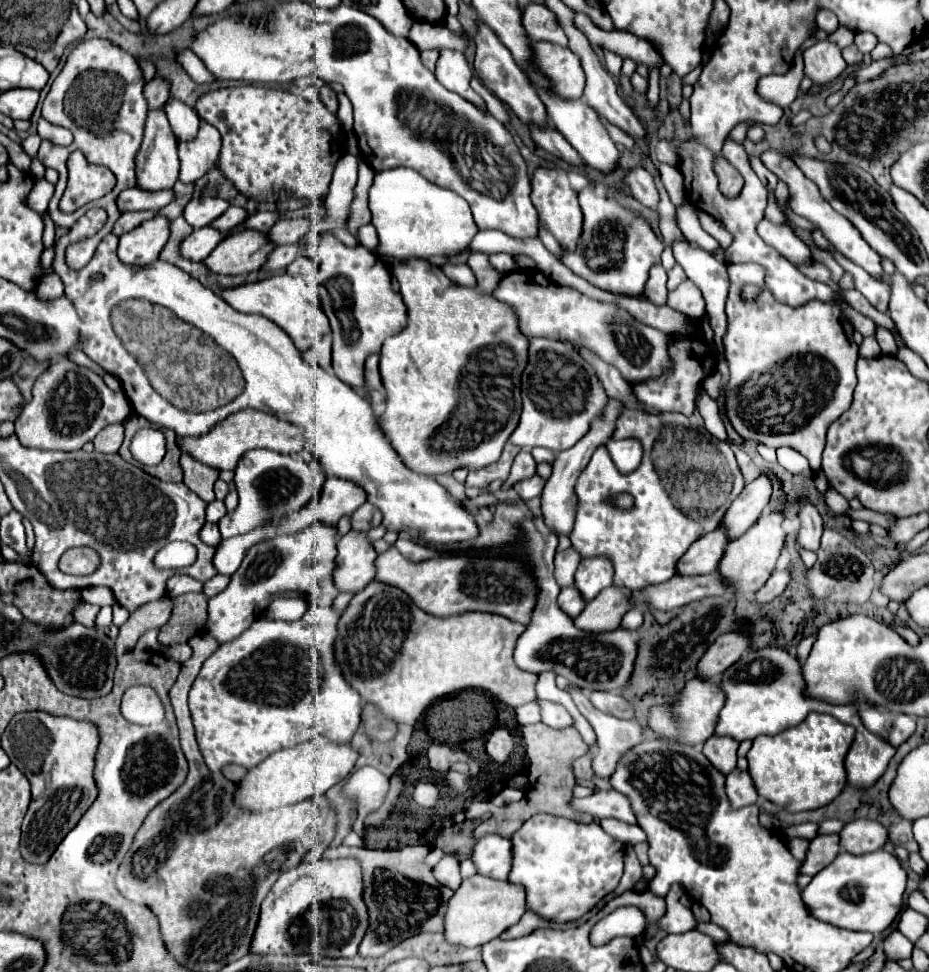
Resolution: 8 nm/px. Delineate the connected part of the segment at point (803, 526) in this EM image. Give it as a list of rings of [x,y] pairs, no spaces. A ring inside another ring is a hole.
[[[800,496],[798,506],[800,506],[800,512],[798,512],[798,518],[800,518],[798,542],[800,542],[804,548],[818,550],[818,546],[820,546],[820,536],[822,536],[822,530],[824,530],[822,516],[820,516],[818,508],[816,508],[806,496]]]

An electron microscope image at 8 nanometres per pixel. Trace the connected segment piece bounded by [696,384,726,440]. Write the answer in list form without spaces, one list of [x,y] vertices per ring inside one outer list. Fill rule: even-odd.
[[[702,384],[696,386],[696,394],[698,394],[696,396],[696,406],[698,406],[698,412],[704,418],[706,430],[710,434],[714,434],[718,440],[726,440],[726,430],[724,430],[724,424],[722,424],[722,418],[720,418],[716,402],[706,394],[706,390],[704,390]]]

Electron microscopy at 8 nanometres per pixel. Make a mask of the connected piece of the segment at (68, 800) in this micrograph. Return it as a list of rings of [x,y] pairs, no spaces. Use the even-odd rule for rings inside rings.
[[[22,712],[10,720],[6,732],[2,734],[2,750],[10,756],[12,764],[16,764],[32,784],[32,802],[24,816],[22,838],[20,838],[20,852],[26,862],[46,864],[54,854],[56,846],[78,824],[82,814],[96,800],[96,784],[92,780],[96,748],[98,748],[98,730],[94,724],[88,722],[58,718],[46,712]]]

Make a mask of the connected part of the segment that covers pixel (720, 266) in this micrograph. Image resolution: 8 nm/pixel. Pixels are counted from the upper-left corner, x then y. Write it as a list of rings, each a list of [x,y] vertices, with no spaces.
[[[676,242],[672,246],[672,252],[674,252],[674,258],[676,262],[684,268],[686,276],[700,288],[704,300],[706,300],[706,312],[710,316],[710,326],[714,330],[714,340],[716,340],[716,346],[718,346],[717,356],[717,371],[722,375],[723,385],[726,385],[729,379],[729,370],[726,359],[724,358],[724,347],[722,342],[722,336],[726,333],[727,329],[727,317],[725,313],[726,296],[728,296],[728,266],[720,260],[716,260],[714,256],[710,256],[708,252],[704,252],[702,248],[690,248],[688,242]]]

